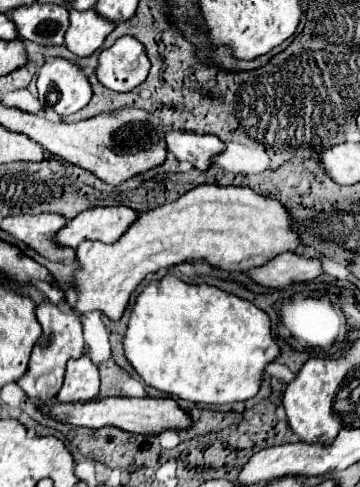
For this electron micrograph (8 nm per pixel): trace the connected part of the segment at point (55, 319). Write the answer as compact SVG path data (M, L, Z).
M41 303L37 307L37 319L43 327L43 335L41 335L39 343L33 347L29 369L17 381L17 385L25 391L25 395L29 399L33 399L37 403L47 403L49 399L53 399L59 393L59 389L63 385L67 359L85 353L85 343L83 343L83 331L81 331L81 323L79 323L77 313L63 313L53 303Z

